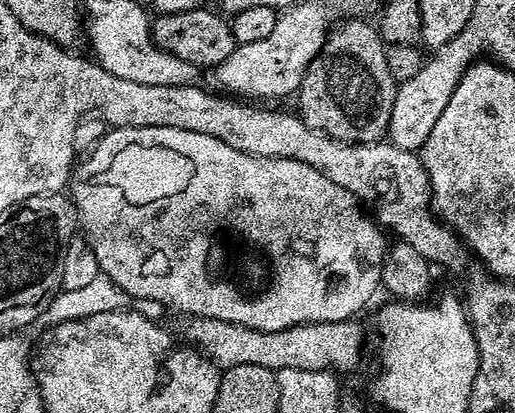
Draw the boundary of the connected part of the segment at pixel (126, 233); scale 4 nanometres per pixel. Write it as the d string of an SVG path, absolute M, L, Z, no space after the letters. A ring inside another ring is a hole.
M113 127L105 130L102 141L98 141L98 145L75 164L70 180L70 198L76 204L83 238L88 240L88 246L98 257L101 272L112 283L118 284L125 296L149 299L152 303L173 307L180 311L176 313L183 313L188 317L214 317L218 321L230 321L259 331L281 331L300 323L333 323L357 316L357 312L371 301L372 294L376 290L379 292L382 287L380 278L386 250L385 232L354 193L330 181L330 177L302 161L242 153L231 145L226 145L226 141L218 141L218 137L206 137L206 133L190 133L190 129L173 127ZM252 219L260 219L260 235L266 235L266 239L262 239L262 247L260 239L250 241L254 245L248 255L244 255L244 251L238 251L236 243L244 243L244 235L252 235ZM220 227L228 227L228 235L236 235L236 243L222 243L224 263L220 263L220 251L212 251L212 243L220 243Z

